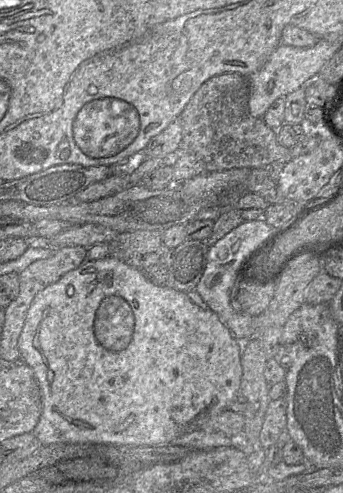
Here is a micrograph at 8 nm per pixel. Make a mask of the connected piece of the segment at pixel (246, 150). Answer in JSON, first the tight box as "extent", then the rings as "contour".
{"extent":[178,72,290,172],"contour":[[[229,72],[207,80],[193,95],[182,111],[182,140],[178,153],[190,153],[205,163],[207,172],[220,172],[234,168],[265,168],[269,164],[290,161],[290,150],[277,141],[277,133],[266,125],[262,118],[255,118],[249,111],[251,86],[249,78]]]}

